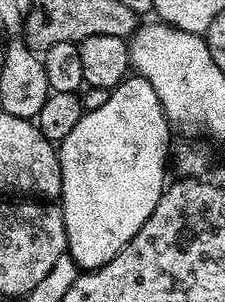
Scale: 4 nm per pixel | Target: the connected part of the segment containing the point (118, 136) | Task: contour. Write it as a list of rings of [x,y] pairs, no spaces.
[[[130,75],[127,76],[125,81],[121,81],[116,88],[110,90],[108,103],[104,103],[95,109],[85,110],[80,123],[76,123],[76,127],[72,127],[72,132],[57,146],[60,167],[62,168],[62,195],[60,204],[62,214],[64,215],[64,227],[66,228],[66,252],[76,262],[79,270],[98,269],[104,263],[108,263],[118,254],[120,247],[124,247],[129,243],[132,235],[136,235],[136,231],[140,231],[140,227],[144,227],[148,215],[152,215],[152,211],[156,207],[162,190],[168,181],[166,165],[168,169],[168,154],[172,149],[172,144],[170,145],[170,132],[172,132],[172,126],[166,119],[166,112],[162,110],[162,104],[156,95],[156,91],[152,91],[152,83],[148,83],[144,78],[137,75]]]

